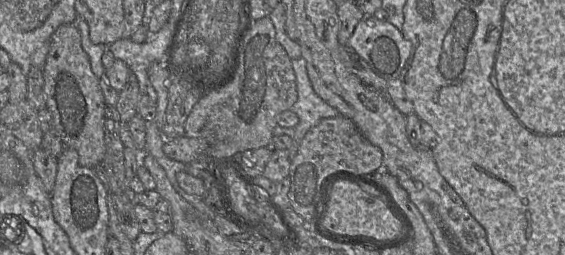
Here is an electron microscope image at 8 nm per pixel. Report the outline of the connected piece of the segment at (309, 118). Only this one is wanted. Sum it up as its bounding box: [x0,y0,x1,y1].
[290,57,340,144]

